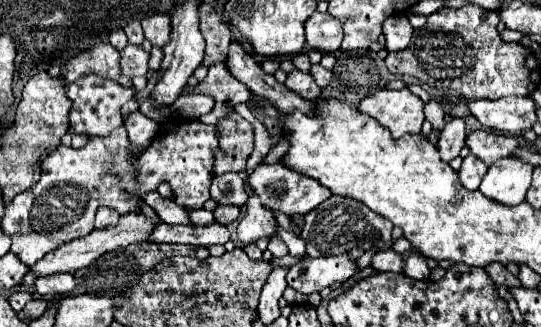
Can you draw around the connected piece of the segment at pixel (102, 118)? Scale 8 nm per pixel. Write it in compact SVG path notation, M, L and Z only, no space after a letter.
M86 76L84 80L78 80L78 84L68 84L66 90L68 98L74 102L70 110L70 126L76 134L86 134L88 138L106 136L112 128L120 126L122 124L120 108L124 102L134 98L134 90L124 88L114 80L104 80L98 76Z

